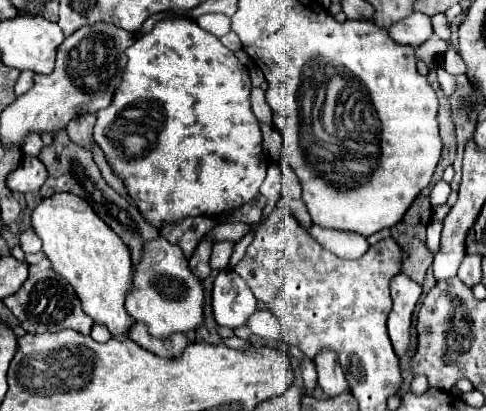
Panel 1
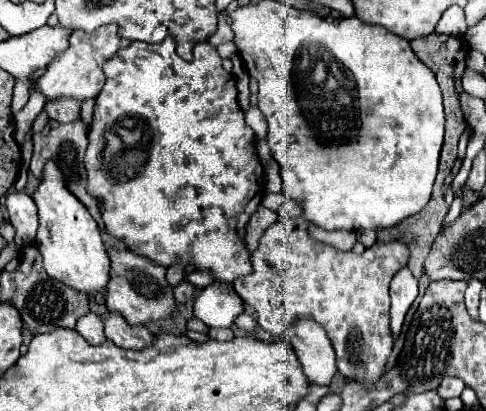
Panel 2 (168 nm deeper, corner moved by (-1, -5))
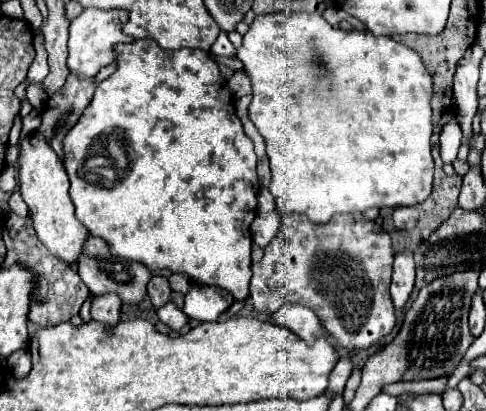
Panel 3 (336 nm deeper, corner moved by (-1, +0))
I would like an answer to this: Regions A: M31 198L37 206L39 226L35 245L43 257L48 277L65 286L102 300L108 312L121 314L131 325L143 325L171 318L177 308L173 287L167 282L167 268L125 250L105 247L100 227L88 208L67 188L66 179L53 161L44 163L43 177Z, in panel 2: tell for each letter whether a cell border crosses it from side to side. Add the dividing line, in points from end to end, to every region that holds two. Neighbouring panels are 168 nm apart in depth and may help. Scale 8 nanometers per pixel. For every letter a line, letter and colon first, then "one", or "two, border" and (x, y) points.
A: two, border (106, 248), (109, 261), (109, 275), (102, 299)

